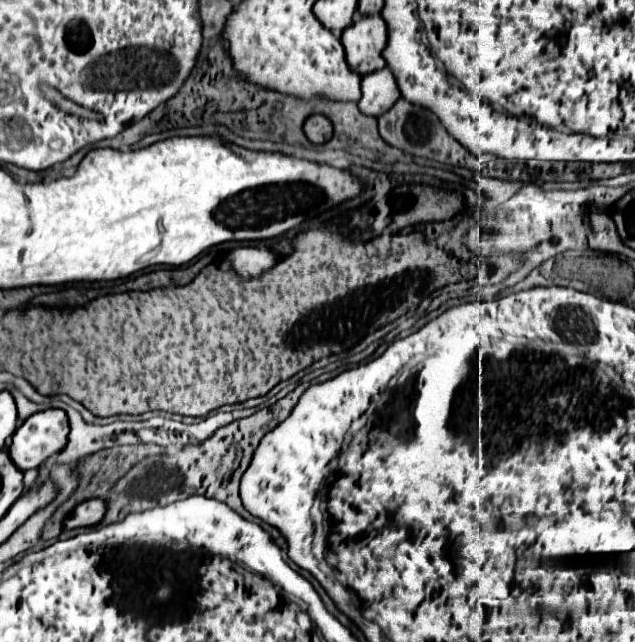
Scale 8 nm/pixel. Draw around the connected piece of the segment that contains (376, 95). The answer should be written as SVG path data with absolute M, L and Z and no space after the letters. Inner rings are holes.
M389 67L367 73L361 81L361 91L363 91L359 99L361 113L373 117L383 115L401 97L401 91Z

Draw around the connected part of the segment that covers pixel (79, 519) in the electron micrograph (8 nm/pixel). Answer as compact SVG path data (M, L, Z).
M91 499L75 507L71 517L65 521L65 529L75 527L91 527L97 525L107 513L107 501L105 499Z

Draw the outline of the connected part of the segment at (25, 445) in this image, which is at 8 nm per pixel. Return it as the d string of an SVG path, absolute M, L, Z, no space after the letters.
M61 409L33 413L15 433L9 455L21 471L41 467L53 453L65 447L69 433L67 415Z

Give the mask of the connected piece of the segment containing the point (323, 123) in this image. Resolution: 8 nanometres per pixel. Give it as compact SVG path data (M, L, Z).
M311 115L311 117L307 117L303 129L305 129L305 135L313 143L325 143L333 135L333 123L325 115Z

